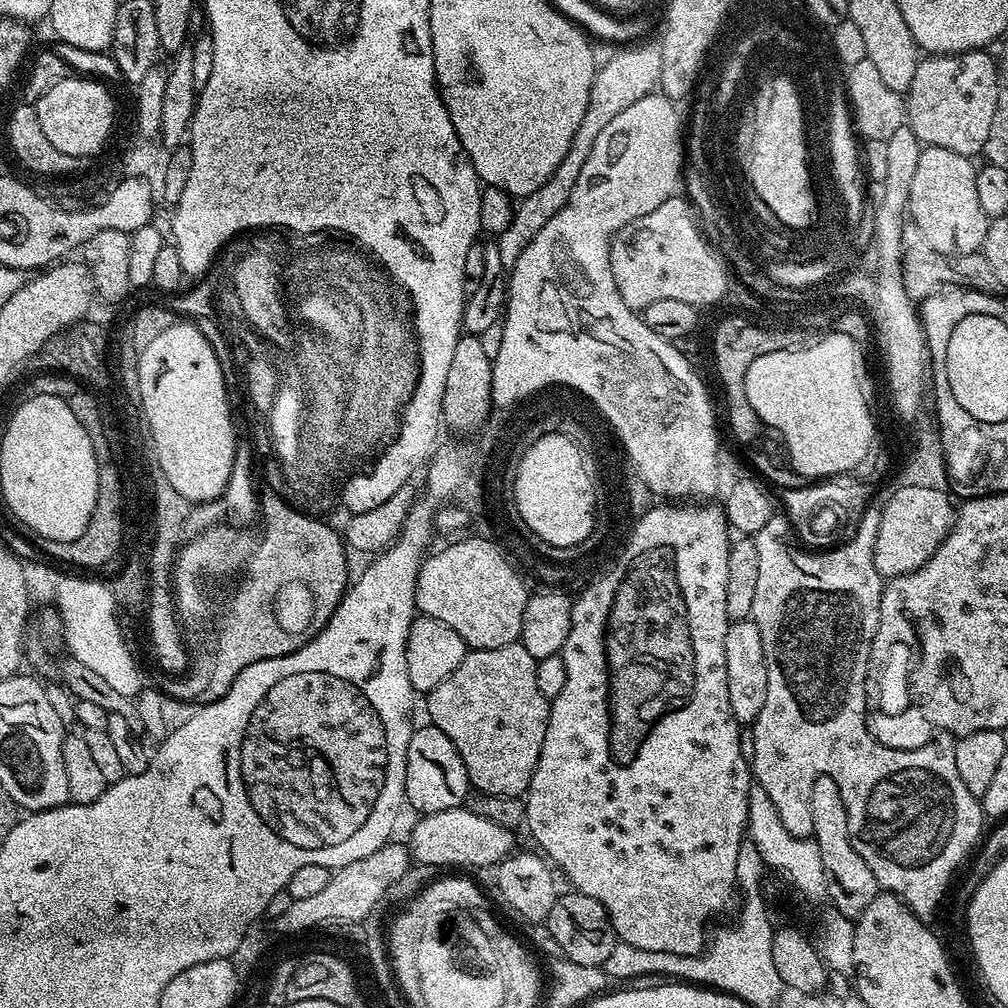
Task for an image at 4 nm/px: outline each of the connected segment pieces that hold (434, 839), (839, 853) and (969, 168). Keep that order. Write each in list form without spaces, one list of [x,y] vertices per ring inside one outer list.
[[[466,806],[455,808],[454,810],[442,810],[441,812],[429,812],[421,815],[420,820],[412,828],[412,844],[410,843],[410,852],[413,857],[416,856],[424,864],[433,864],[440,870],[452,870],[457,864],[457,869],[468,870],[464,868],[488,868],[505,860],[507,856],[512,855],[517,847],[513,829],[503,828],[490,818],[482,818],[474,814]]]
[[[819,776],[810,786],[810,818],[811,839],[816,841],[818,854],[822,854],[827,899],[832,899],[831,907],[835,911],[855,922],[860,919],[862,910],[866,910],[866,906],[876,897],[878,885],[874,870],[870,870],[862,854],[854,850],[846,822],[846,802],[842,802],[842,790],[838,790],[838,782],[834,782],[834,778]]]
[[[925,147],[910,185],[907,215],[924,235],[923,243],[947,258],[979,252],[984,246],[990,218],[978,203],[978,168],[972,164],[969,157],[954,154],[954,150]]]

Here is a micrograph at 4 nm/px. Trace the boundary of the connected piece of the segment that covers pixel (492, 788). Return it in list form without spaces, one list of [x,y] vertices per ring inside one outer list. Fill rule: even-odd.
[[[519,642],[507,644],[506,646],[498,646],[494,650],[478,648],[469,651],[467,655],[465,655],[464,660],[458,666],[458,670],[454,670],[454,674],[450,674],[450,678],[443,680],[433,692],[427,693],[428,716],[432,719],[429,721],[431,721],[435,728],[442,730],[442,734],[446,734],[446,738],[450,738],[450,742],[454,742],[454,746],[466,766],[469,785],[477,792],[498,794],[499,796],[523,797],[525,793],[527,793],[530,782],[534,778],[536,767],[538,766],[538,758],[542,754],[542,738],[546,738],[548,709],[550,707],[550,702],[542,694],[542,690],[538,690],[536,662],[536,659],[530,654],[530,650],[526,650],[526,646]]]

